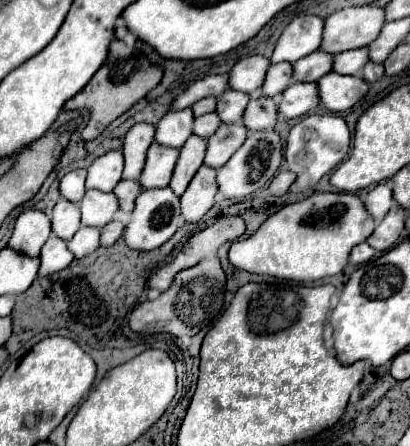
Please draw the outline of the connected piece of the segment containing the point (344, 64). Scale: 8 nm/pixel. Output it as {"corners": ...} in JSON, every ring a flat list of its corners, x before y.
{"corners":[[367,48,347,50,347,52,341,52,335,56,333,72,349,74,349,76,361,76,361,70,367,62,369,62,369,50]]}

